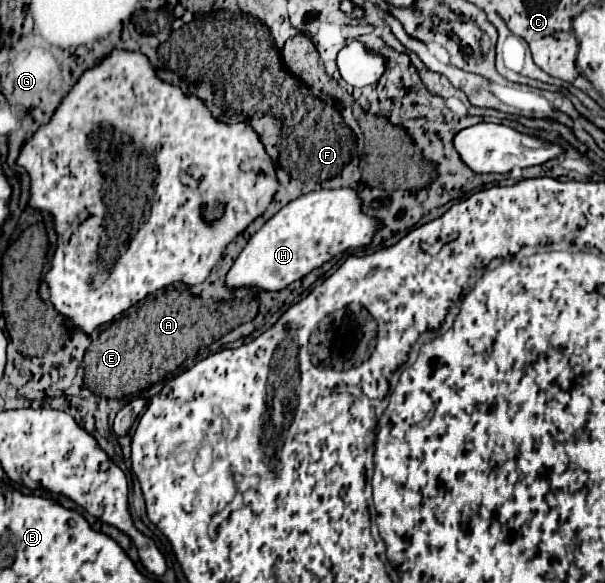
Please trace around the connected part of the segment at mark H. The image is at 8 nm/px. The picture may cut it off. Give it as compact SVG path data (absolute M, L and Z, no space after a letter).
M355 189L311 191L285 205L249 239L233 267L227 271L225 285L229 289L249 287L255 291L277 293L293 281L303 279L313 269L319 269L335 255L367 247L381 227L381 219L363 213L363 199Z

